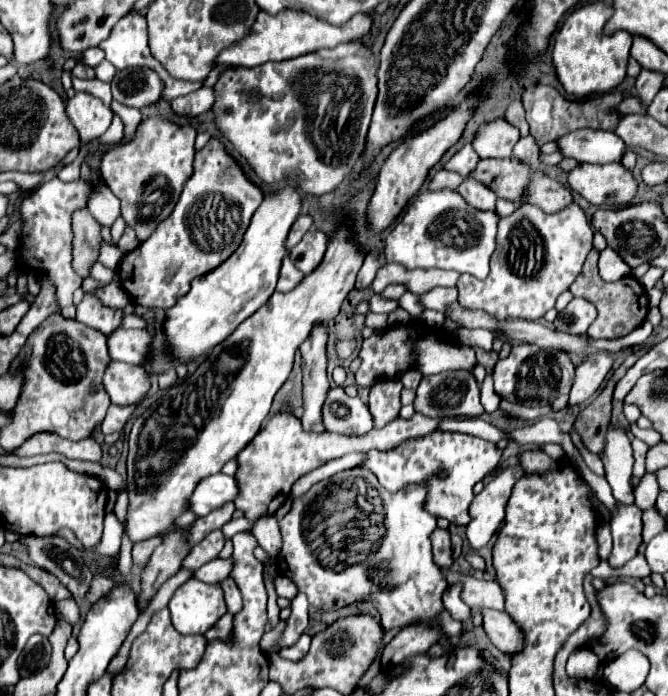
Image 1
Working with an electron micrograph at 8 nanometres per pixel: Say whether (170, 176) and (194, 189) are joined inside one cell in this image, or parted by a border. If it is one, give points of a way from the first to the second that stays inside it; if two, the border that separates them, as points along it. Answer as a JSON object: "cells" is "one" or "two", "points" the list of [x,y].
{"cells":"two","points":[[155,230],[163,220],[167,219],[167,216],[171,215],[175,204],[179,201],[184,185],[193,175],[193,162],[196,152]]}

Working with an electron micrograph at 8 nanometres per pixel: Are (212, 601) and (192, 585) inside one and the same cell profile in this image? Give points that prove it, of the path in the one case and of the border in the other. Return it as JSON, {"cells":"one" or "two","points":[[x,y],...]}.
{"cells":"one","points":[[196,596]]}

